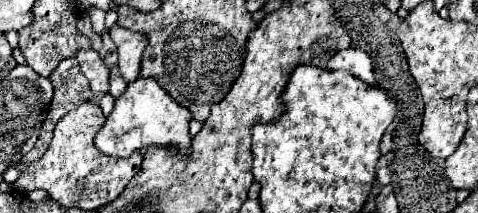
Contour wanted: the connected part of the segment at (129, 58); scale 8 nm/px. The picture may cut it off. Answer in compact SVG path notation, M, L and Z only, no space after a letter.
M114 24L110 28L110 38L118 48L118 68L122 78L126 82L136 80L140 76L140 60L146 48L146 36Z

